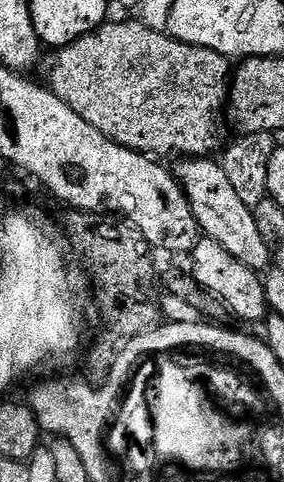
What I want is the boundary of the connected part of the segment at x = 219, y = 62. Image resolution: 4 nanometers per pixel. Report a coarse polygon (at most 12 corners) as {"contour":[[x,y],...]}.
{"contour":[[136,20],[46,80],[115,144],[208,158],[229,57]]}

